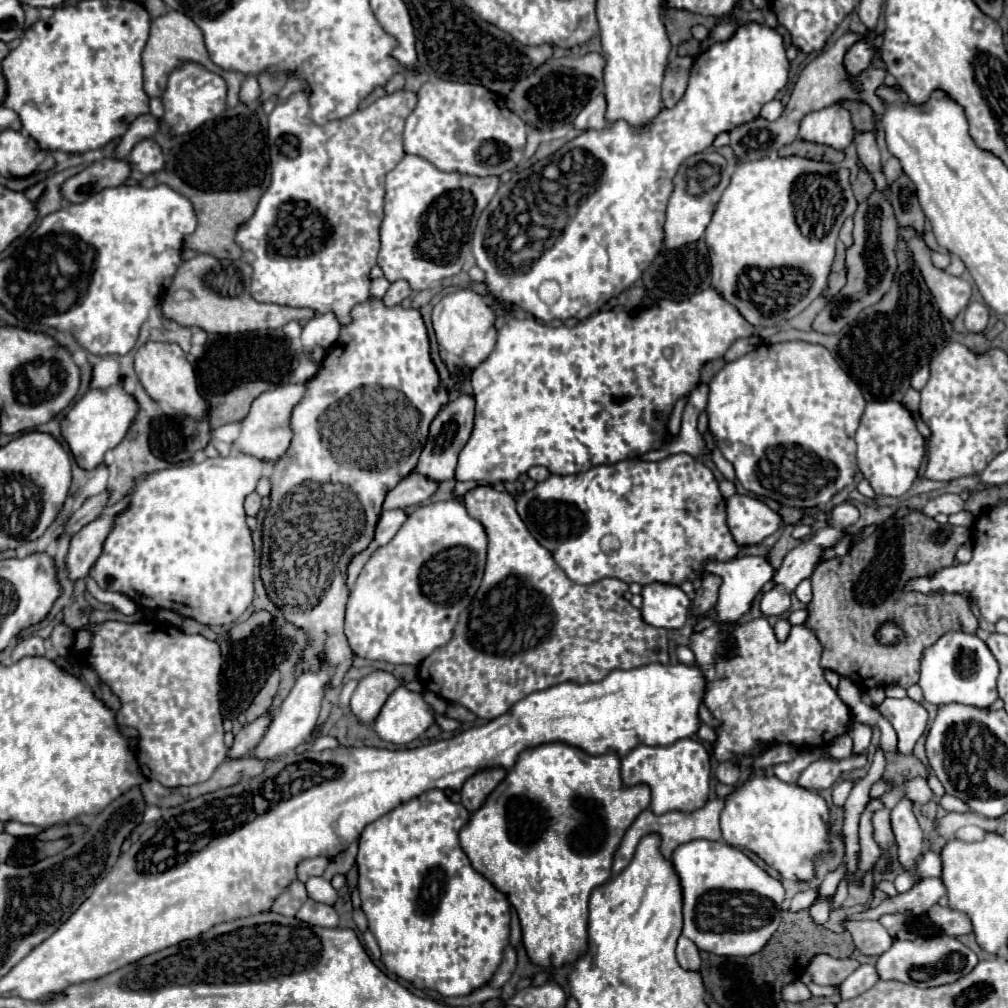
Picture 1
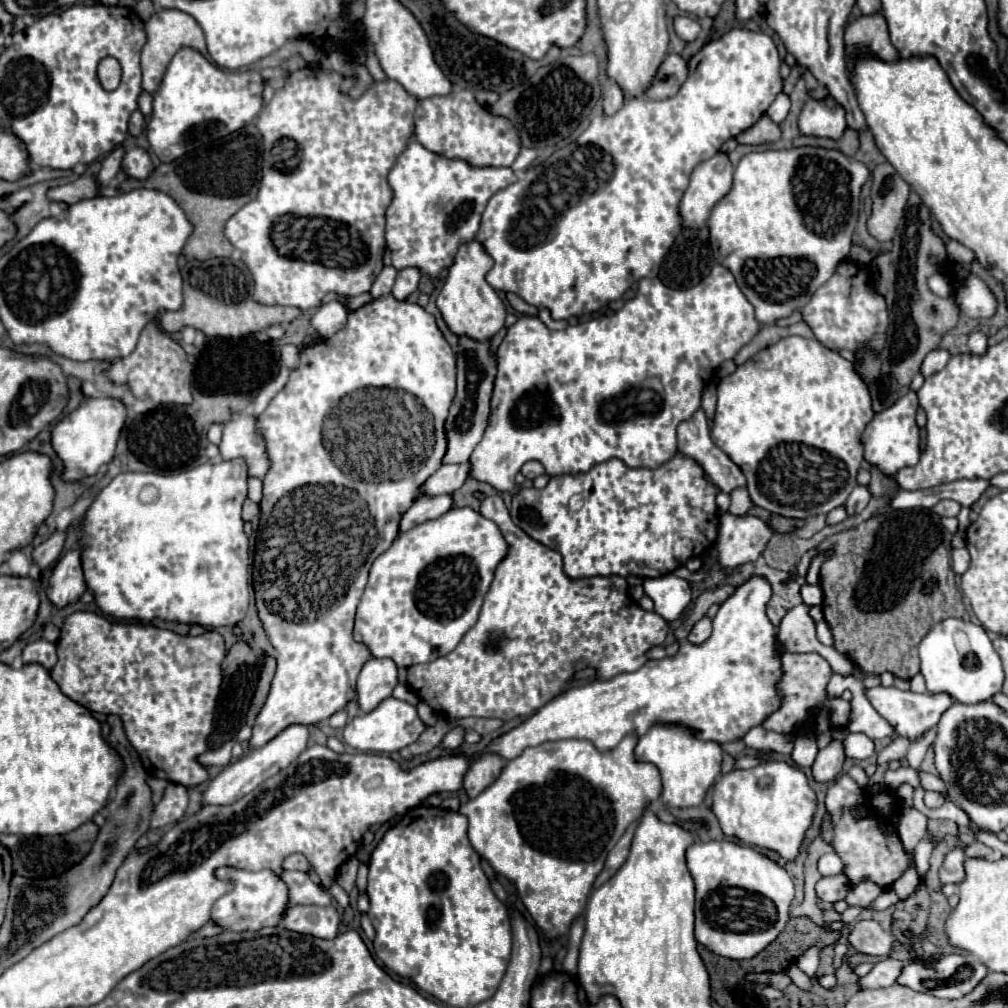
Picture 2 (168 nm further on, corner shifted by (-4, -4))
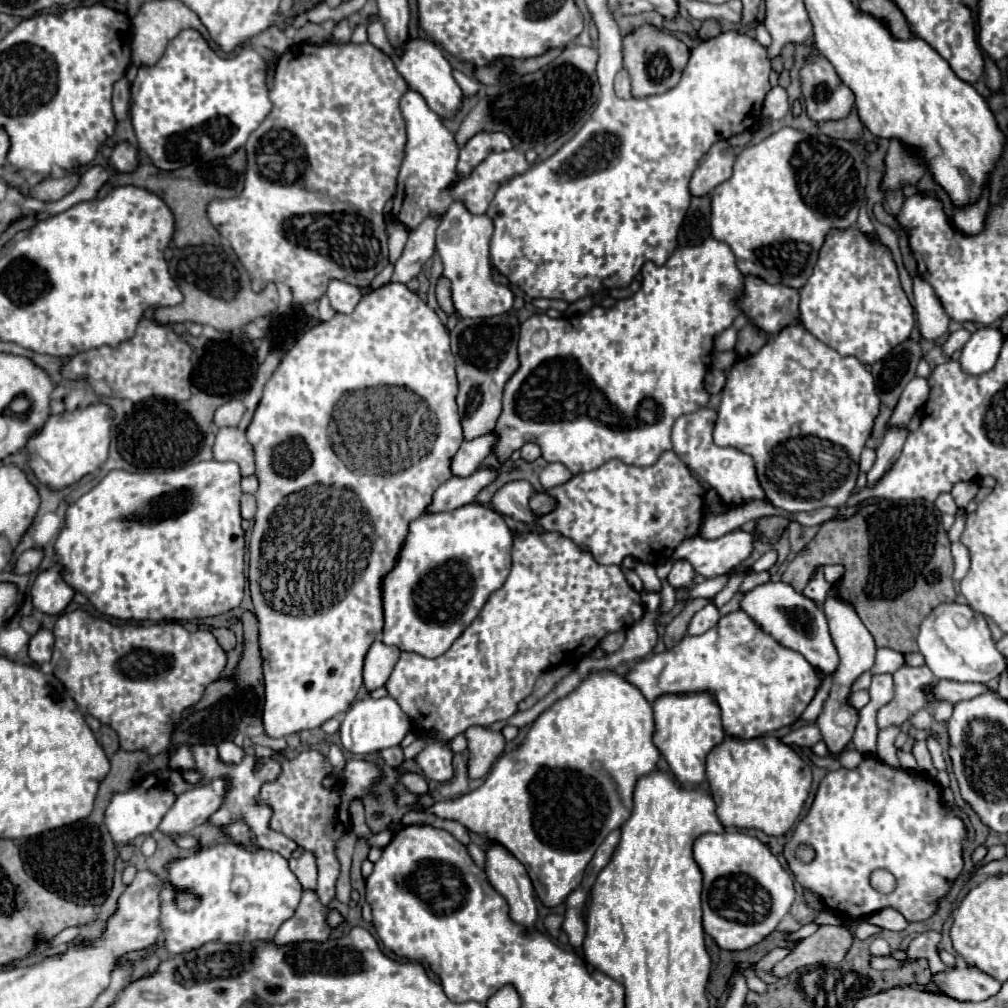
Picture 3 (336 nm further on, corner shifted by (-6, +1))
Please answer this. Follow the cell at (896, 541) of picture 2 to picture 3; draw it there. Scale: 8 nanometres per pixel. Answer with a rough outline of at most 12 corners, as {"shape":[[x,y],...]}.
{"shape":[[878,501],[826,521],[782,581],[836,585],[876,647],[916,653],[956,597],[942,513]]}

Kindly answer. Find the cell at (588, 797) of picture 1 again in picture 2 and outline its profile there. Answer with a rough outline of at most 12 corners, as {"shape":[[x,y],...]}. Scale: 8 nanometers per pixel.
{"shape":[[636,736],[526,748],[460,806],[546,942],[660,798]]}

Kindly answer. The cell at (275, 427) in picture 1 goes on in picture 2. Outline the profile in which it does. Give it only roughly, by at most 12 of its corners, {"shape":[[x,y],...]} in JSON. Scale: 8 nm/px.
{"shape":[[236,414],[224,424],[222,460],[244,458],[248,474],[270,470],[256,416]]}

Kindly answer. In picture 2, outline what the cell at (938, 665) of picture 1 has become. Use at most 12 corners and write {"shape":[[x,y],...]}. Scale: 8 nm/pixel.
{"shape":[[962,618],[920,642],[930,694],[978,704],[1000,692],[986,630]]}

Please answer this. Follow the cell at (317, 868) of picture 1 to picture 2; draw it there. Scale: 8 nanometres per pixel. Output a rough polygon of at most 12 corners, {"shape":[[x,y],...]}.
{"shape":[[292,854],[284,862],[284,870],[314,870],[302,854]]}

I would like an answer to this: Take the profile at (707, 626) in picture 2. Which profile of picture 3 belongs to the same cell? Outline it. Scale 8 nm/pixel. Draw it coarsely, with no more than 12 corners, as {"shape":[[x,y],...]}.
{"shape":[[710,601],[688,625],[688,635],[702,635],[720,619]]}

